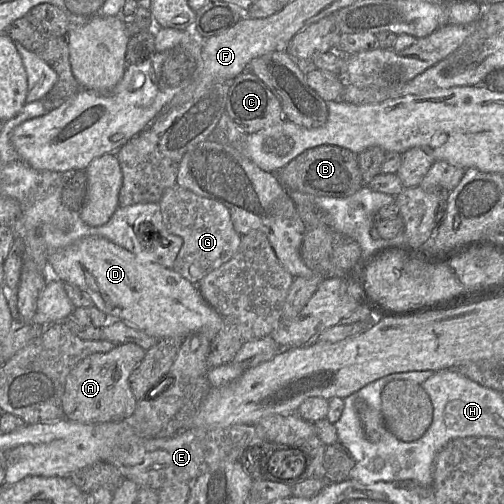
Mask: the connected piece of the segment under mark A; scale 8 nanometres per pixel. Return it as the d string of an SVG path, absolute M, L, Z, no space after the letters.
M124 343L115 345L109 352L84 358L67 376L63 400L65 418L82 423L129 421L138 403L129 379L146 351L140 345Z

